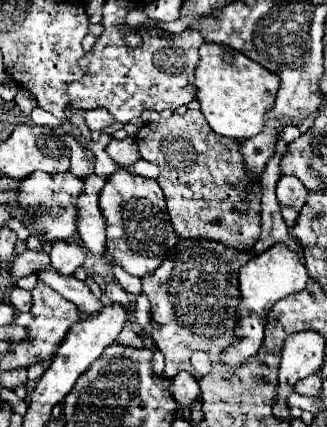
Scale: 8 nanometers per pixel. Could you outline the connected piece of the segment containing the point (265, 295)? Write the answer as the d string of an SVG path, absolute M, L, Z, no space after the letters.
M275 244L267 252L253 256L241 270L239 270L239 292L241 292L241 302L237 306L237 326L235 326L235 342L221 352L221 364L227 366L229 370L237 370L243 362L249 358L257 356L261 344L263 344L263 334L265 334L265 322L271 306L279 302L281 298L301 292L307 284L307 268L301 262L301 258L291 252L285 244Z

